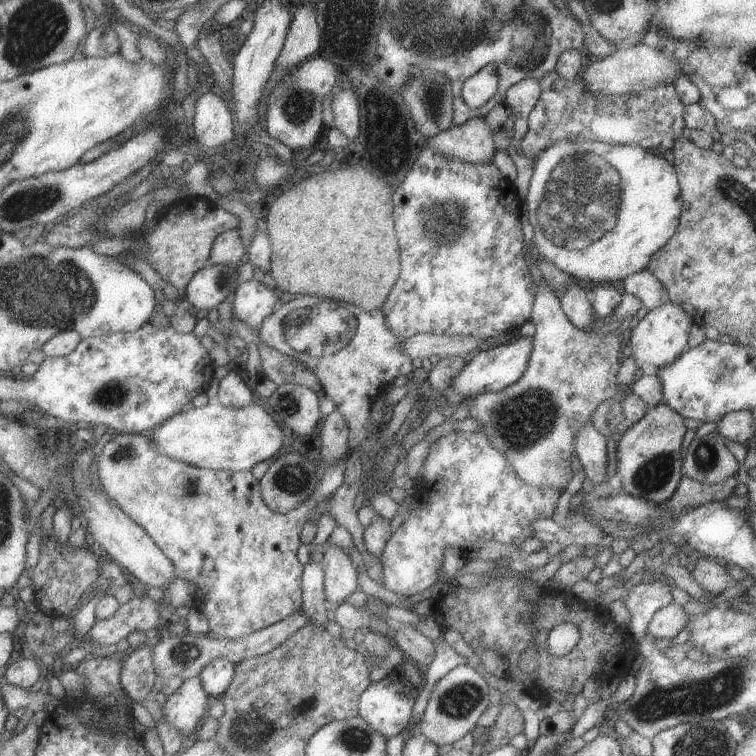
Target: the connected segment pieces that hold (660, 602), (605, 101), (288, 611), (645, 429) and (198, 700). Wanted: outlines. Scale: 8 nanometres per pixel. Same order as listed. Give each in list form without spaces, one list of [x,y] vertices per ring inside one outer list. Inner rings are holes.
[[[650,580],[631,587],[623,602],[632,616],[626,629],[636,642],[643,642],[646,638],[646,629],[654,614],[673,601],[672,588],[665,581]]]
[[[554,70],[546,78],[542,78],[541,83],[543,86],[542,100],[538,102],[538,106],[531,114],[530,132],[518,145],[523,155],[535,161],[544,150],[552,148],[554,144],[564,142],[564,140],[574,140],[574,142],[576,140],[598,140],[610,144],[636,145],[644,148],[644,150],[659,154],[672,150],[674,142],[678,138],[682,138],[682,130],[686,126],[684,122],[685,104],[680,100],[674,83],[656,86],[652,90],[634,92],[634,94],[608,96],[586,92],[584,90],[586,84],[582,78],[566,80],[558,70]]]
[[[115,433],[96,460],[103,489],[136,522],[147,528],[152,538],[174,560],[178,577],[194,582],[200,590],[203,613],[210,622],[210,633],[232,640],[250,636],[298,614],[305,606],[304,575],[306,565],[300,558],[302,532],[318,504],[330,499],[346,482],[348,462],[327,466],[316,494],[304,506],[288,514],[276,512],[263,495],[263,484],[252,471],[219,471],[196,468],[166,456],[149,434]]]
[[[666,404],[649,407],[646,416],[633,423],[620,440],[620,448],[682,448],[684,440],[684,417]]]
[[[201,676],[188,679],[162,707],[164,720],[185,738],[196,736],[209,717],[210,693]]]

